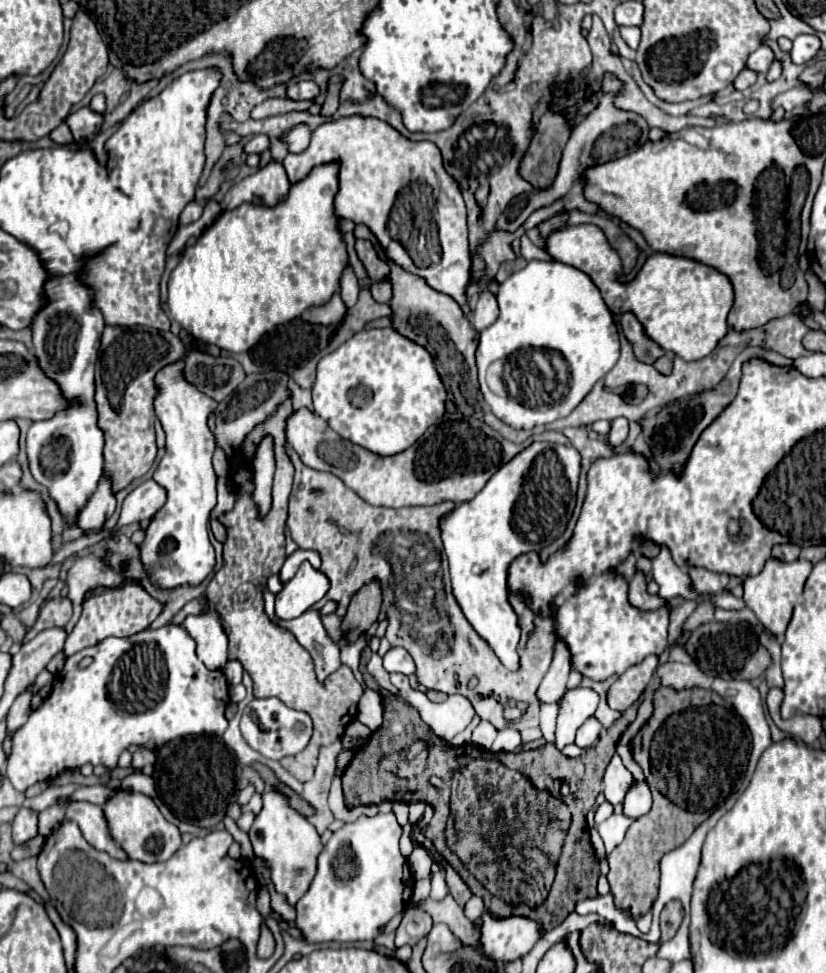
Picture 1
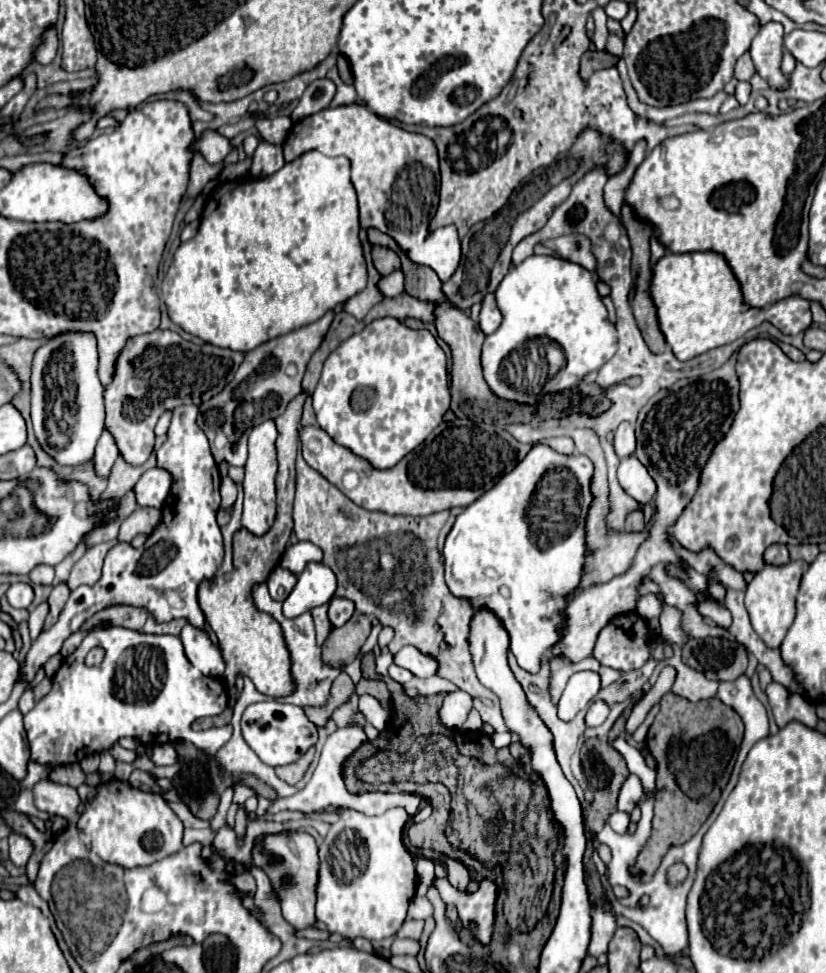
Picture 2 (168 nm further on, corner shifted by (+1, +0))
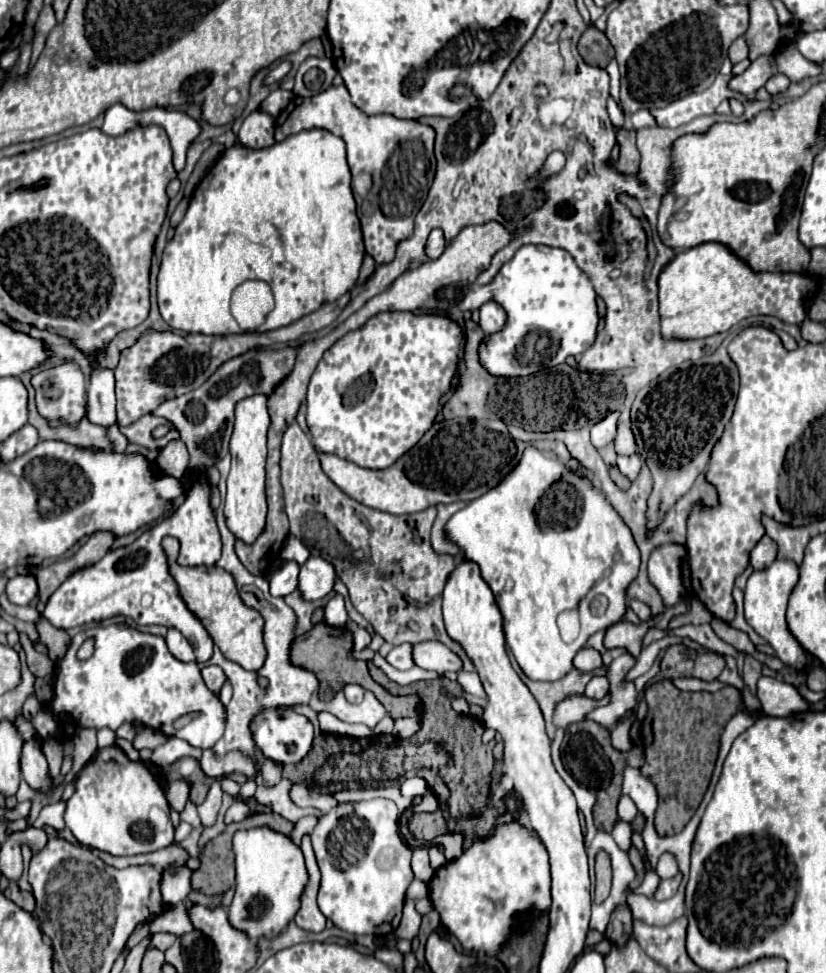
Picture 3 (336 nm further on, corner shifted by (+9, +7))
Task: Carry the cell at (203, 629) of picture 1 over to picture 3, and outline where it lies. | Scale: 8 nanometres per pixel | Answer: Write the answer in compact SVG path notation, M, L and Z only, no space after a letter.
M170 629L168 635L166 635L166 645L168 645L168 651L180 659L180 661L194 661L194 651L190 647L190 643L184 639L184 635L176 629Z

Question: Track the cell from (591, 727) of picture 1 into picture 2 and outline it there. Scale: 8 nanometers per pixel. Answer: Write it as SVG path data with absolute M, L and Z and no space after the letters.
M592 702L590 708L588 708L588 712L586 712L586 718L584 718L586 726L588 728L600 726L608 718L608 712L610 712L608 704L604 704L604 702Z

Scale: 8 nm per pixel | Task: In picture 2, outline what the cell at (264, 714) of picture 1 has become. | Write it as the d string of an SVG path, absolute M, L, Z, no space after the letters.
M266 700L266 702L256 702L244 710L242 736L262 762L266 762L268 766L282 766L296 762L310 746L314 746L318 730L308 720L308 716L300 706L292 706L278 700Z

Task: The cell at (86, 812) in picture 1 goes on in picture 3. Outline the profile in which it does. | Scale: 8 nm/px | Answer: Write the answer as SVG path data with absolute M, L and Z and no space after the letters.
M38 737L24 741L22 757L20 757L20 771L22 771L22 777L26 779L26 783L34 791L46 793L50 789L52 781L48 779L48 763L46 763L42 743Z

